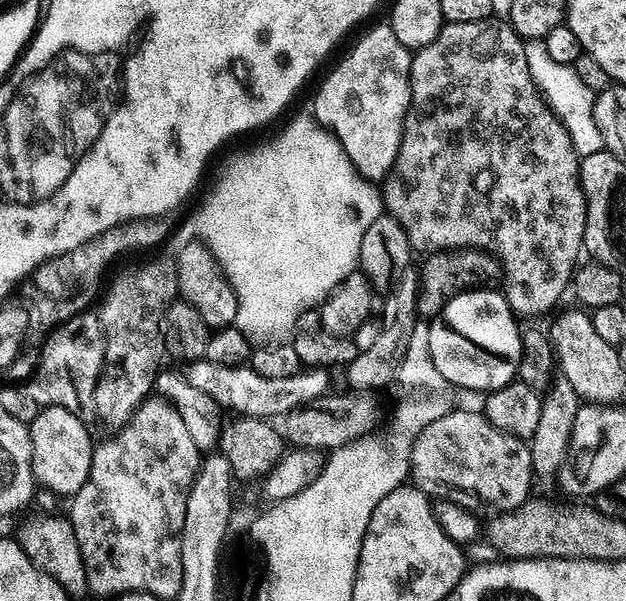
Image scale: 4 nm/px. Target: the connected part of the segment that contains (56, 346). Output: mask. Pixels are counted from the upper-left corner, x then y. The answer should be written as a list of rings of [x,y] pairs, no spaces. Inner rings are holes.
[[[81,309],[55,328],[39,348],[40,364],[31,372],[32,380],[26,383],[30,397],[41,408],[61,407],[88,421],[96,415],[94,389],[104,370],[104,330],[95,310]]]

